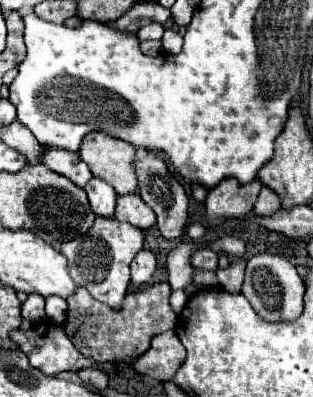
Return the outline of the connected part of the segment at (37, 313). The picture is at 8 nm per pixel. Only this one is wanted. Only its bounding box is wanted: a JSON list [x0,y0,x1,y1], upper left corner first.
[23,293,45,323]

